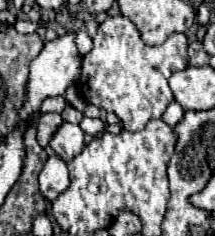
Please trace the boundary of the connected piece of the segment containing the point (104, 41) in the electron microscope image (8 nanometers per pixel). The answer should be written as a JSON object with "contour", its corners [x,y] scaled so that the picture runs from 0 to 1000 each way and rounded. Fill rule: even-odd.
{"contour":[[[507,68],[433,161],[433,203],[386,237],[377,331],[358,381],[395,432],[423,432],[498,475],[535,475],[572,542],[656,551],[702,500],[749,500],[777,441],[805,424],[777,339],[805,305],[870,288],[870,153],[805,144],[740,195],[684,195],[637,136],[637,110],[581,68]]]}

